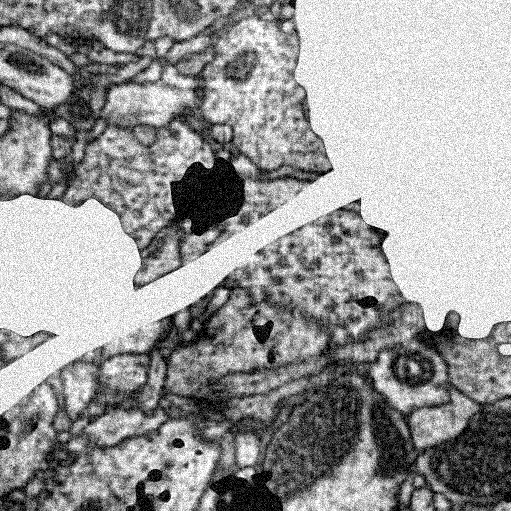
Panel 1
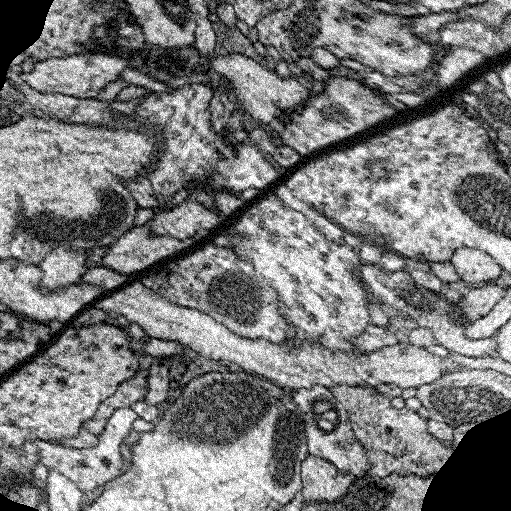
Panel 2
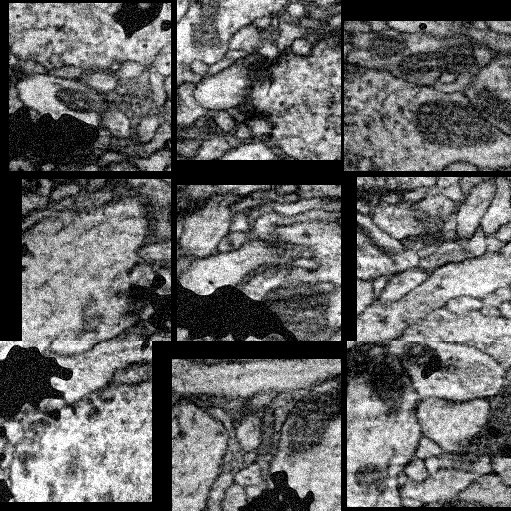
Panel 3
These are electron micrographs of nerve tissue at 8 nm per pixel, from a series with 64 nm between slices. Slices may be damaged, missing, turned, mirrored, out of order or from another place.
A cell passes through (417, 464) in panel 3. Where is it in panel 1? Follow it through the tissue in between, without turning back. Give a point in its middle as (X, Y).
(422, 501)

